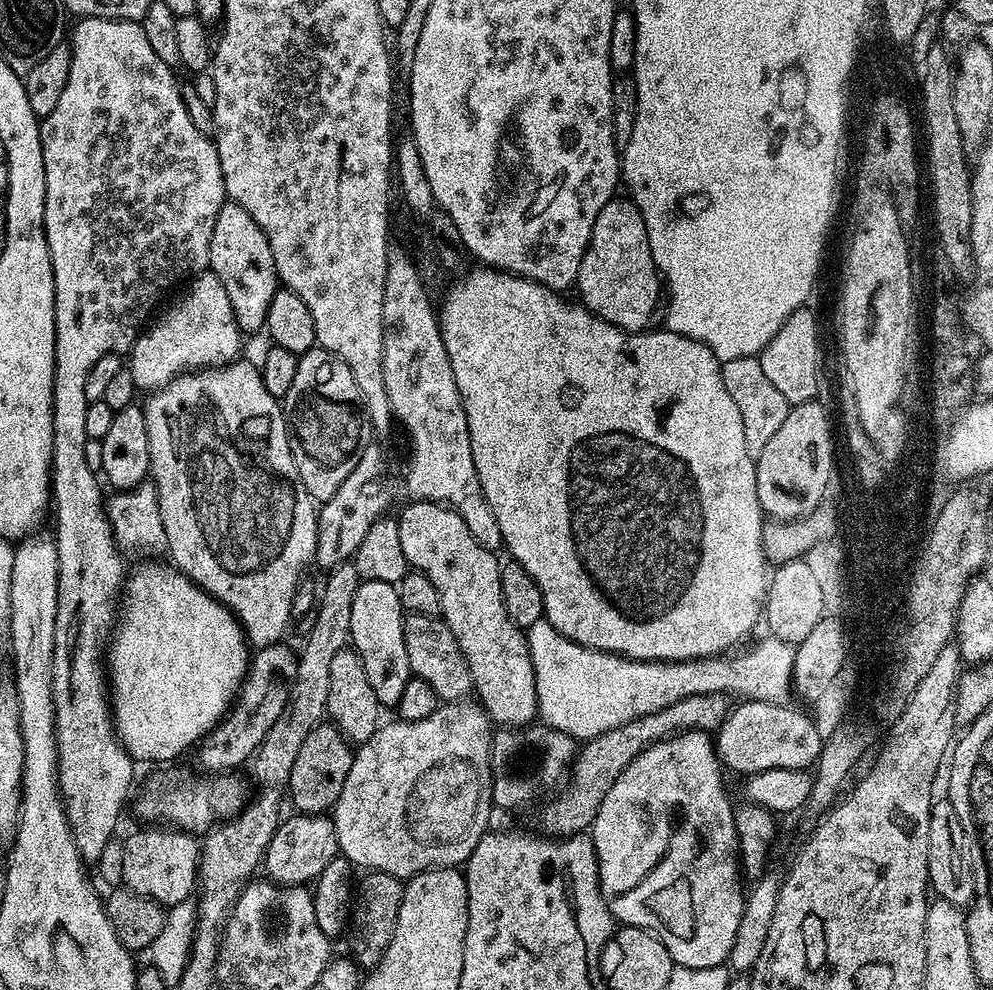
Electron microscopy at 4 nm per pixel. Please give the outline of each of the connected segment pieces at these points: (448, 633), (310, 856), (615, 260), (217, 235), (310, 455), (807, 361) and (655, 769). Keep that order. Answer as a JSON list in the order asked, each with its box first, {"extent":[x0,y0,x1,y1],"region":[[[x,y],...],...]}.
[{"extent":[404,613,473,701],"region":[[[407,613],[404,617],[404,637],[406,638],[406,658],[410,658],[413,677],[431,686],[441,701],[463,700],[473,691],[472,675],[466,658],[450,626],[446,626],[440,616]]]},{"extent":[262,814,340,886],"region":[[[292,814],[277,827],[262,857],[262,868],[275,883],[304,886],[315,881],[327,864],[338,856],[340,843],[336,837],[336,822],[328,814]]]},{"extent":[574,198,662,332],"region":[[[614,198],[602,206],[602,214],[594,222],[594,230],[590,234],[590,242],[586,254],[582,258],[582,266],[578,270],[578,278],[574,285],[580,291],[579,299],[584,307],[589,308],[596,316],[606,322],[624,329],[626,332],[643,332],[649,327],[652,315],[656,312],[656,303],[662,300],[662,277],[656,271],[654,258],[650,254],[650,242],[646,234],[646,222],[636,209],[631,199]]]},{"extent":[208,199,278,333],"region":[[[225,199],[222,210],[218,210],[218,222],[214,222],[214,234],[210,234],[210,258],[208,268],[226,290],[226,298],[230,298],[232,313],[241,333],[256,332],[268,323],[270,302],[278,290],[274,254],[270,254],[270,242],[266,242],[266,234],[230,199]]]},{"extent":[282,346,374,502],"region":[[[319,346],[303,353],[298,359],[294,383],[282,398],[282,407],[288,422],[290,450],[306,490],[316,502],[334,498],[338,486],[346,482],[350,470],[358,466],[358,458],[374,440],[350,366]]]},{"extent":[759,307,820,405],"region":[[[811,307],[799,308],[770,338],[770,342],[760,351],[759,362],[766,378],[778,389],[789,405],[815,400],[820,392],[820,328]]]},{"extent":[590,730,746,968],"region":[[[689,730],[677,732],[666,740],[659,740],[656,744],[642,749],[632,759],[630,766],[618,774],[614,786],[602,798],[602,806],[596,817],[592,819],[590,835],[592,845],[596,851],[596,860],[600,864],[600,893],[608,903],[608,909],[621,925],[629,928],[645,928],[647,932],[657,936],[672,955],[673,965],[682,968],[705,968],[718,966],[728,960],[730,950],[734,946],[734,938],[738,934],[738,921],[742,918],[744,901],[746,899],[745,885],[740,885],[742,877],[742,857],[740,854],[740,839],[736,833],[736,814],[734,803],[724,789],[725,769],[722,767],[720,757],[716,754],[713,737],[704,730]]]}]

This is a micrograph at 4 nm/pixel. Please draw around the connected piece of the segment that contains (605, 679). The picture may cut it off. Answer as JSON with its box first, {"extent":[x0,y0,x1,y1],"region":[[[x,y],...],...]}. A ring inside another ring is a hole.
{"extent":[526,619,796,742],"region":[[[546,619],[538,620],[529,626],[526,635],[534,666],[536,693],[540,707],[539,719],[549,728],[562,730],[562,734],[571,736],[577,742],[593,740],[598,734],[606,734],[606,730],[614,730],[626,722],[634,722],[636,718],[654,714],[674,702],[696,694],[726,692],[733,698],[779,704],[787,701],[788,692],[790,696],[793,691],[792,667],[796,648],[780,641],[774,635],[769,635],[768,640],[762,641],[753,652],[748,652],[745,656],[721,654],[710,656],[707,660],[629,660],[628,657],[618,656],[614,652],[599,652],[582,646],[557,632],[556,627]]]}

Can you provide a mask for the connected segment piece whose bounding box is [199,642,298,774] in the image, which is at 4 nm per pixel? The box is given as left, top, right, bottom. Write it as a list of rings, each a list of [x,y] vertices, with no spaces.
[[[284,642],[265,644],[260,652],[251,659],[240,695],[228,715],[203,737],[200,748],[200,760],[212,774],[224,774],[236,770],[244,759],[247,761],[263,744],[266,734],[278,722],[288,704],[288,695],[292,693],[292,683],[298,674],[298,656]]]

